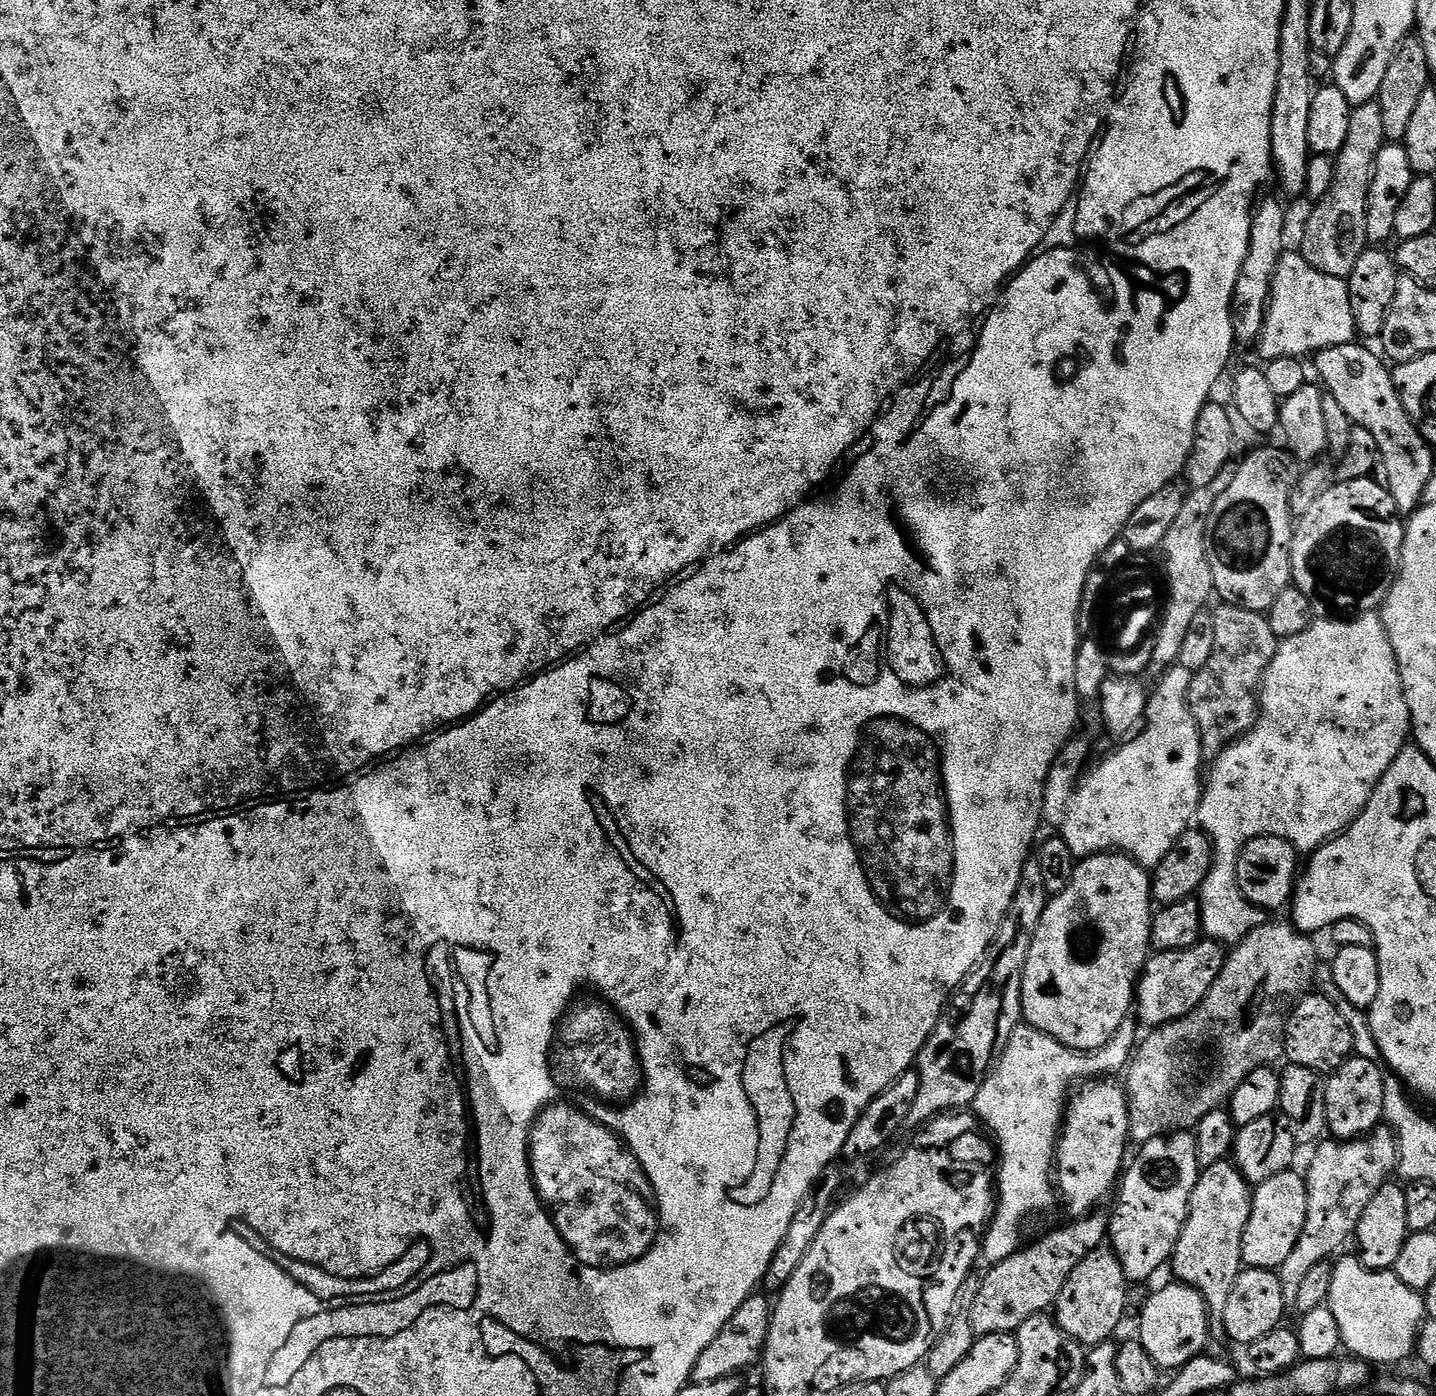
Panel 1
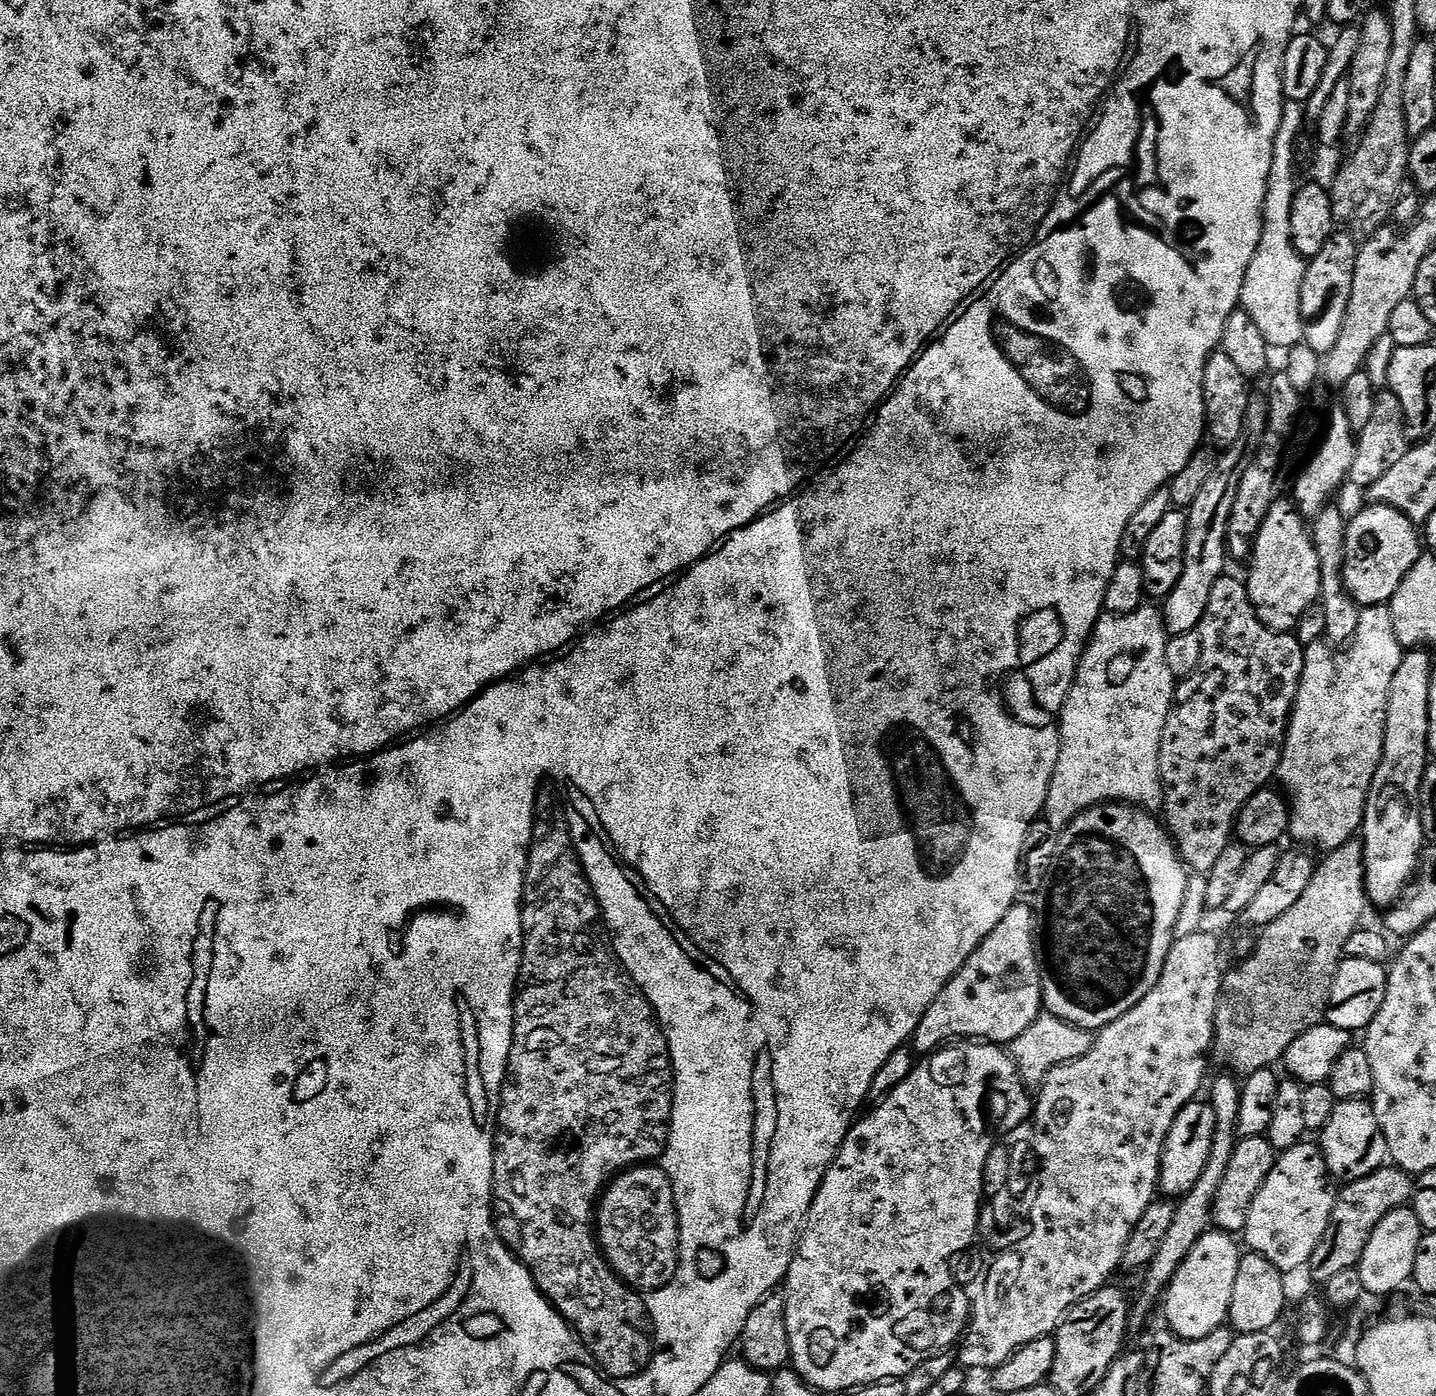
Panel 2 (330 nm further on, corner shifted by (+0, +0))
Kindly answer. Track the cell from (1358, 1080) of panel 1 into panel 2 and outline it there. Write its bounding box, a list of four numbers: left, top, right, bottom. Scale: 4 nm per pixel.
[1318,1099,1388,1182]

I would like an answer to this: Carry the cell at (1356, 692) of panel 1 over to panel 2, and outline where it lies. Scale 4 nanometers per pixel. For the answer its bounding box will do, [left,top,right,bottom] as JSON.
[1278,604,1406,854]

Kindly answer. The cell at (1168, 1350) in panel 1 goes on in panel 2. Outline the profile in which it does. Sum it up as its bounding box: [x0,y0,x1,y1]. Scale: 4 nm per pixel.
[1162,1231,1242,1340]

